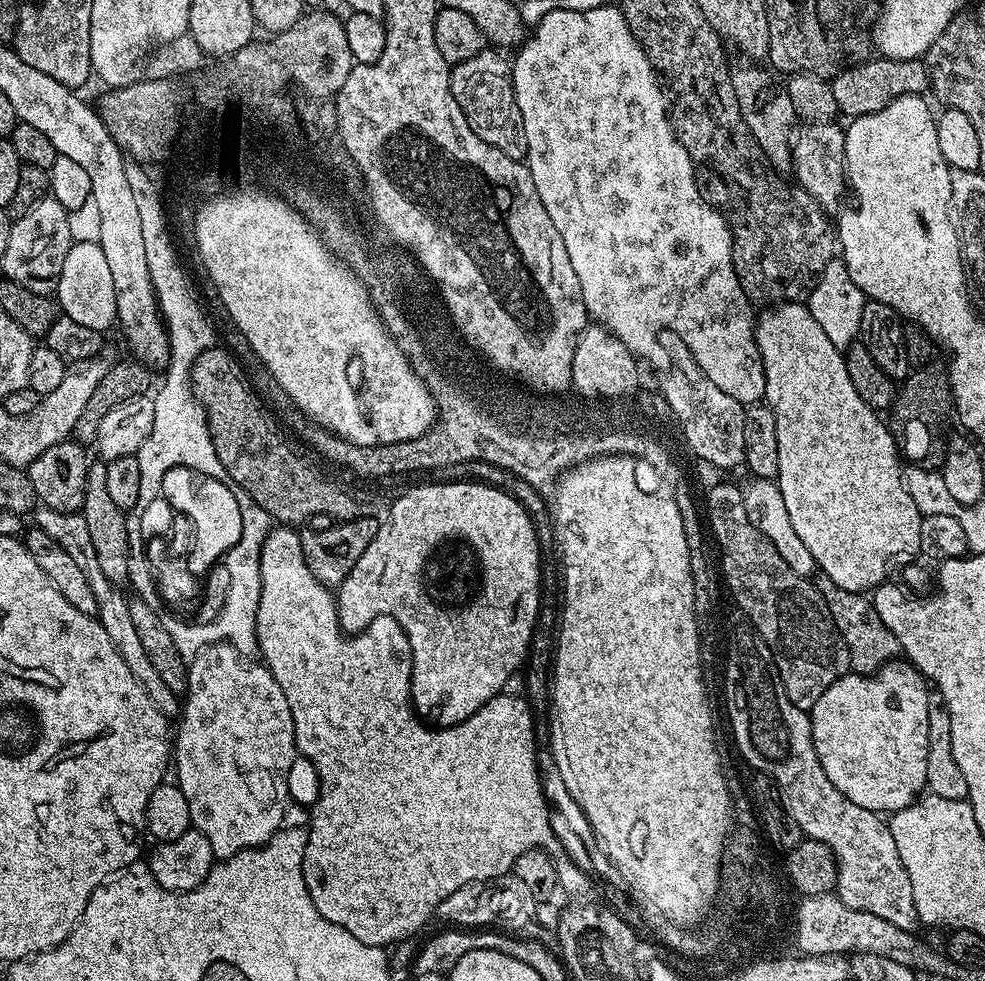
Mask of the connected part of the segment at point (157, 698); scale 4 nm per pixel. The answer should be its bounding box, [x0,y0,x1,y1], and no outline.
[35,506,182,717]

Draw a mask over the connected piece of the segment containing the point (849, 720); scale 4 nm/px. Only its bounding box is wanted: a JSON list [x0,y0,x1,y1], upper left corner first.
[810,662,927,814]

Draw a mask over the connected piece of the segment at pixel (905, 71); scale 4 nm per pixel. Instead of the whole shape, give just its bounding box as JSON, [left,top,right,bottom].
[831,58,930,118]

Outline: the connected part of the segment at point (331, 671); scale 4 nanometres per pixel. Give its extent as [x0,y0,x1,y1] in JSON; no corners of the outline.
[256,527,553,948]

